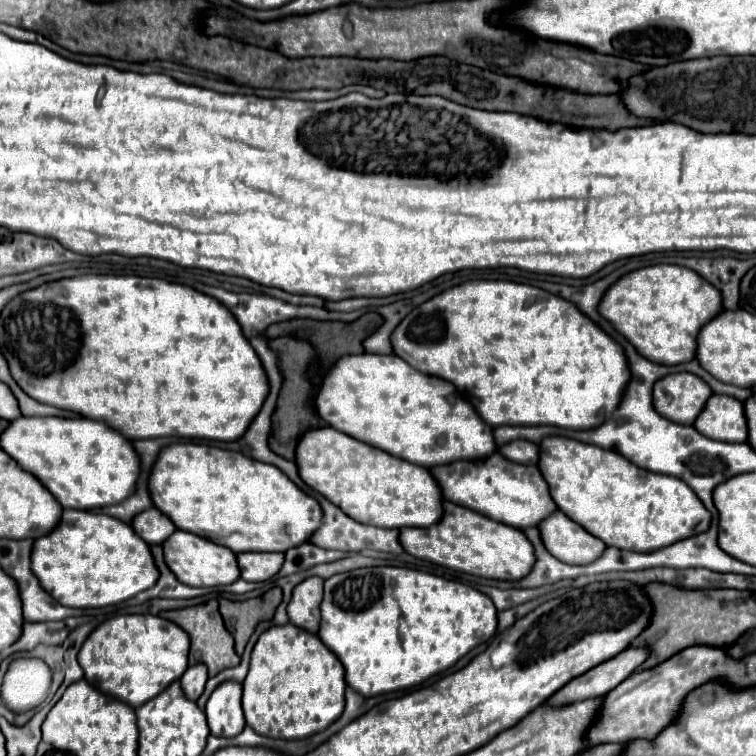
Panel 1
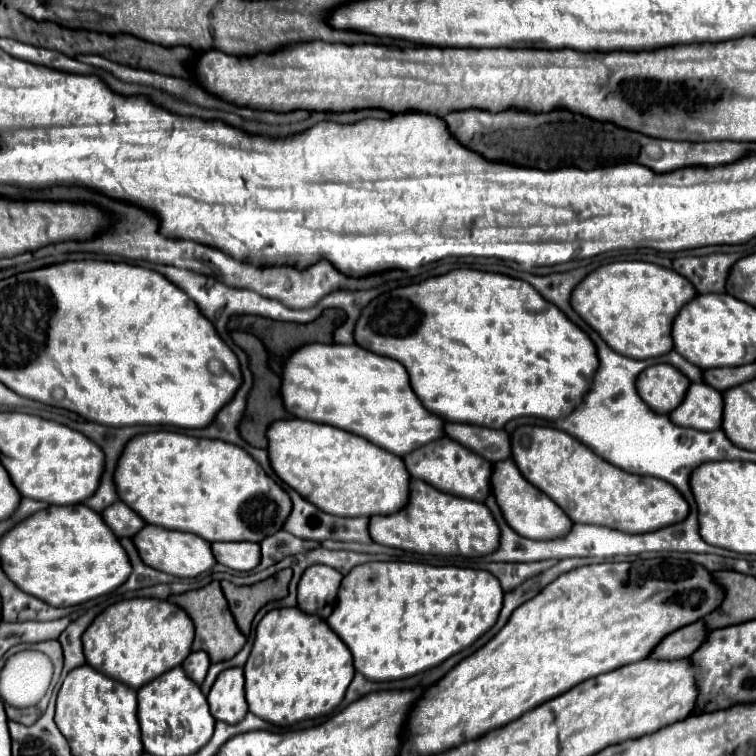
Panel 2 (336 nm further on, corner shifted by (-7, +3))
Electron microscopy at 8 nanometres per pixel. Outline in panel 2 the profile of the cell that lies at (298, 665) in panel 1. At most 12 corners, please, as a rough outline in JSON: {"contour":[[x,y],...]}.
{"contour":[[272,609],[244,665],[250,713],[330,715],[354,677],[324,619]]}

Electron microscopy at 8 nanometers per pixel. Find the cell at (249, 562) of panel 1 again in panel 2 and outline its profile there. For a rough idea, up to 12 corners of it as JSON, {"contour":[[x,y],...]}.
{"contour":[[212,543],[218,563],[252,571],[260,563],[258,543]]}

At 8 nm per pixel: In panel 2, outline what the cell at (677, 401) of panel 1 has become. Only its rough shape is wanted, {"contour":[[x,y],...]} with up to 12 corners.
{"contour":[[668,363],[638,375],[642,401],[668,415],[682,403],[690,379]]}

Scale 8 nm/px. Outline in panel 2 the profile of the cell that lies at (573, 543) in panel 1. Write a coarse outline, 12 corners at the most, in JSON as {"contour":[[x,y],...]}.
{"contour":[[512,459],[494,465],[494,495],[522,537],[566,537],[574,525]]}

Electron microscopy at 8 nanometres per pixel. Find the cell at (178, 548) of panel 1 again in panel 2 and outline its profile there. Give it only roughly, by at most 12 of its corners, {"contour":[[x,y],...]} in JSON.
{"contour":[[146,525],[134,543],[146,565],[198,577],[216,565],[194,533]]}

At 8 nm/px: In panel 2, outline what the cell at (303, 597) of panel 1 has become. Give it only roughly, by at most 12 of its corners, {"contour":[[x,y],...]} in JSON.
{"contour":[[312,565],[298,583],[298,607],[326,619],[342,575]]}

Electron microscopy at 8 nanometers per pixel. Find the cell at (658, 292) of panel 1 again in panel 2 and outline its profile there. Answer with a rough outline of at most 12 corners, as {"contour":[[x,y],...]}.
{"contour":[[618,261],[592,271],[572,307],[614,349],[674,349],[698,295],[672,269]]}

